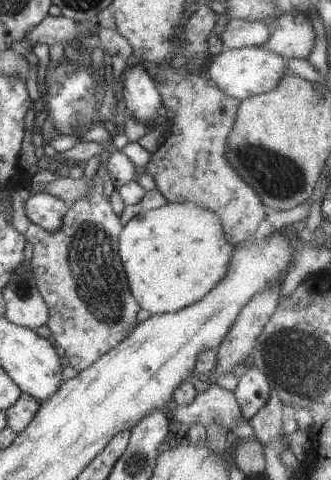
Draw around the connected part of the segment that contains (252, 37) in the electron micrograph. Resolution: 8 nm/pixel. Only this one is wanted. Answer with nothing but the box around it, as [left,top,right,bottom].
[217,19,273,49]

